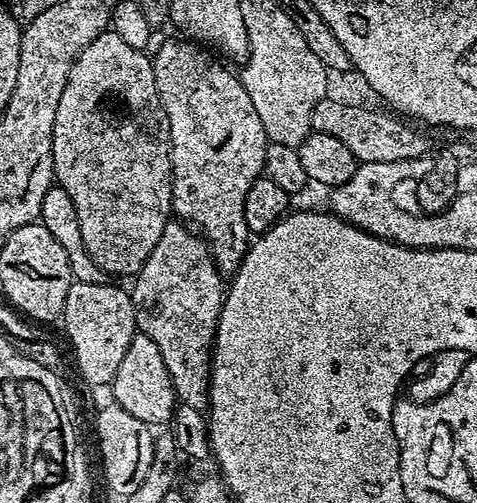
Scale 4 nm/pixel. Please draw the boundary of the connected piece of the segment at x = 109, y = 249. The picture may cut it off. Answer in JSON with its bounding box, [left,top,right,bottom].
[53,33,173,276]

